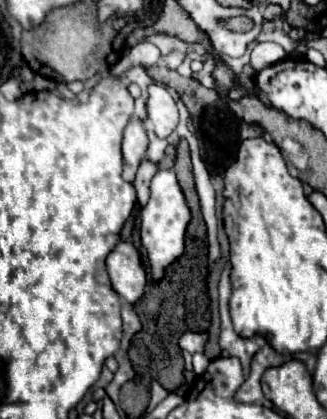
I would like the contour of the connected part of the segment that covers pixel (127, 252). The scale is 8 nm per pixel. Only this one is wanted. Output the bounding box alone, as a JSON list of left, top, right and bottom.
[106,242,146,304]

